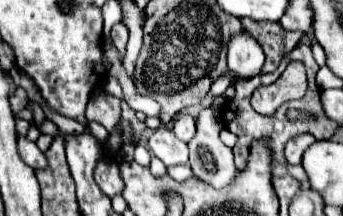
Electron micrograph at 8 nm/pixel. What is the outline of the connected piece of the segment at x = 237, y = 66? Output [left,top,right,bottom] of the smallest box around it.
[228,33,264,79]

